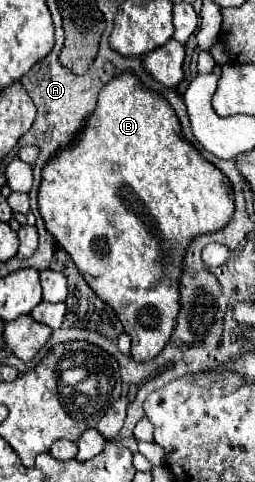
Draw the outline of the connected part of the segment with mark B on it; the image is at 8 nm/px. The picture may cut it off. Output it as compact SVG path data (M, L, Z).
M125 71L125 75L117 75L117 79L111 79L101 89L101 95L97 97L97 107L89 115L83 131L75 137L75 141L69 143L69 147L63 147L61 151L57 151L57 155L51 155L51 159L43 167L43 177L41 177L41 185L39 185L39 211L41 211L41 217L45 221L47 231L71 255L73 263L81 271L87 285L105 303L109 303L113 307L113 311L117 313L117 317L121 319L125 333L131 337L131 357L135 361L147 361L147 359L153 359L161 353L161 349L165 347L165 343L169 341L169 337L173 333L175 317L179 311L179 275L181 275L183 255L185 255L187 245L197 235L223 229L229 223L235 209L233 209L231 183L225 179L225 175L217 167L213 167L209 161L205 161L199 155L199 151L181 135L181 123L179 123L173 107L169 107L167 99L163 95L159 95L157 91L147 89L139 81L137 75L129 75L129 71Z

